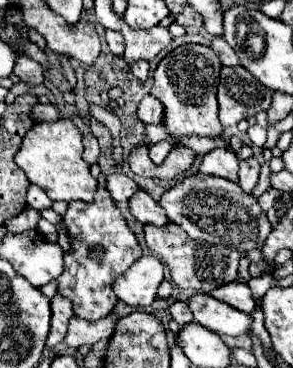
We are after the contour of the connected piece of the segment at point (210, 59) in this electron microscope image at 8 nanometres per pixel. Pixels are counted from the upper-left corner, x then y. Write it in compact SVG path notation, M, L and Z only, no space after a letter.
M187 45L171 55L163 57L155 69L155 83L151 95L157 97L165 105L165 127L179 135L203 135L215 137L223 131L217 119L217 85L219 85L219 69L221 61L217 53L207 45Z

